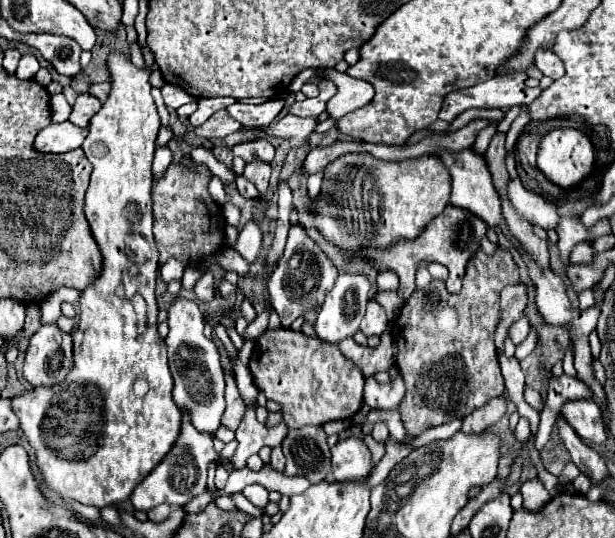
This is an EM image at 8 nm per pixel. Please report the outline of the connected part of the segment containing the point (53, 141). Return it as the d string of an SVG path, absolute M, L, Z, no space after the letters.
M69 121L49 125L35 137L35 151L41 153L67 153L71 149L81 147L83 139L87 137L87 129L81 129Z

